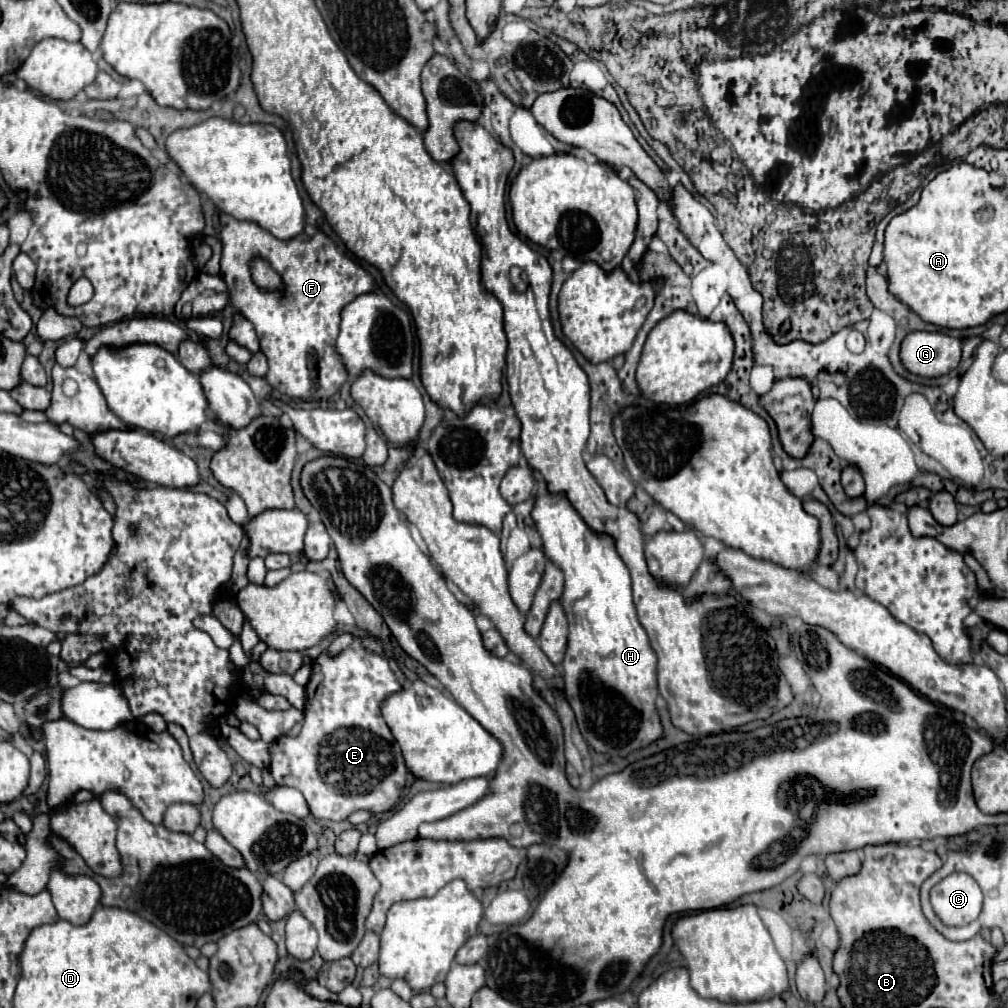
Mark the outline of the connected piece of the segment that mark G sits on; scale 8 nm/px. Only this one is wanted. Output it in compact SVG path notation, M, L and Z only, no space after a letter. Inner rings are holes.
M913 331L901 341L903 367L919 377L941 377L953 371L961 359L961 341L943 333Z

